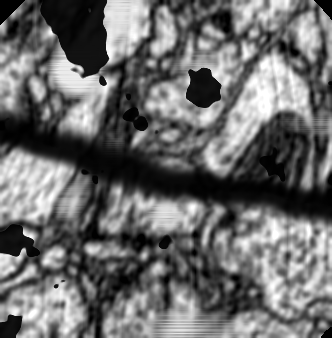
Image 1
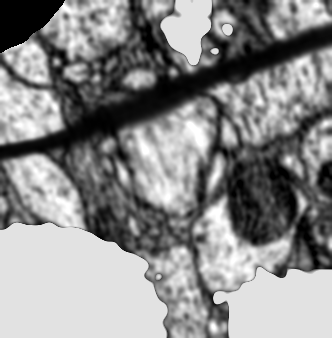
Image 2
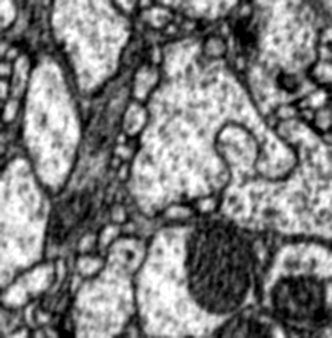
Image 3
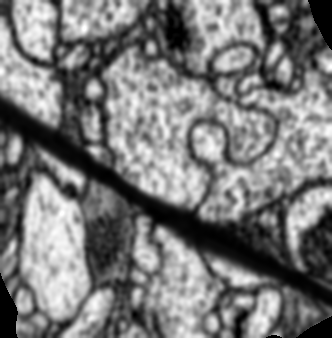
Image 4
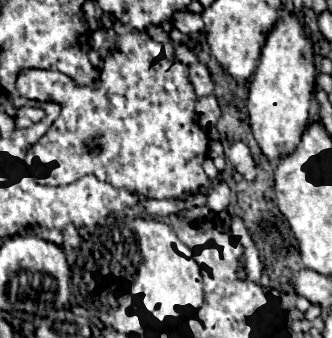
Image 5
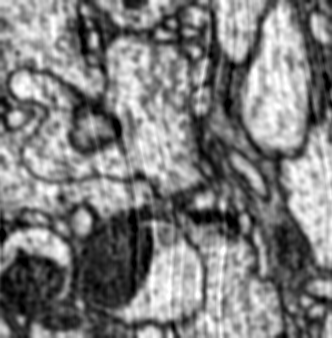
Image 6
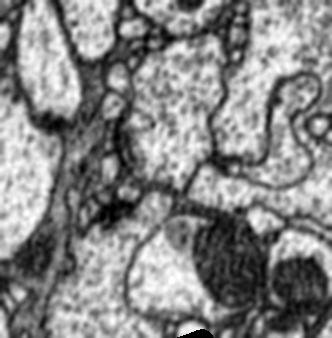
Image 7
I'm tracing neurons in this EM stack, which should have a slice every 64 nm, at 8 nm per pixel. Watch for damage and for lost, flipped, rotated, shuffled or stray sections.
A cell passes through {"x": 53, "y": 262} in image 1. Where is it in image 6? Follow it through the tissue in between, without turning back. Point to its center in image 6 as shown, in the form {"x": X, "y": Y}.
{"x": 192, "y": 15}

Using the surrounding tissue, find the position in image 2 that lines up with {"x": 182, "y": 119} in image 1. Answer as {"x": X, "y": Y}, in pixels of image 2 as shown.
{"x": 160, "y": 259}

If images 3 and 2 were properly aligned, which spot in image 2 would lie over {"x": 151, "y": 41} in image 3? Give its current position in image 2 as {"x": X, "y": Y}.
{"x": 80, "y": 100}

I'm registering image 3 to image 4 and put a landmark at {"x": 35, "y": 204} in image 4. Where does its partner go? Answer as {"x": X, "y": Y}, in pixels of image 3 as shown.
{"x": 4, "y": 171}

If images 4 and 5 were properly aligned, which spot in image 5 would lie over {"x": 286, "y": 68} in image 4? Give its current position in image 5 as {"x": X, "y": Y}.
{"x": 0, "y": 116}

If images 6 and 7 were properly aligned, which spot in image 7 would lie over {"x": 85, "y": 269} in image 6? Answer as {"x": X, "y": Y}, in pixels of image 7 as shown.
{"x": 254, "y": 273}

